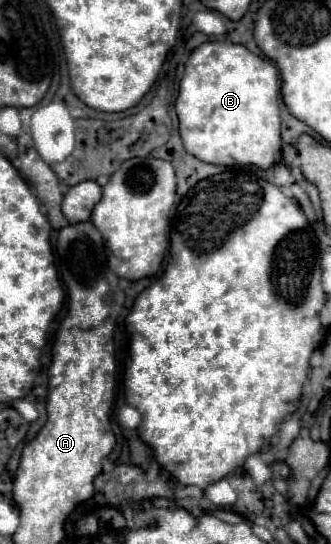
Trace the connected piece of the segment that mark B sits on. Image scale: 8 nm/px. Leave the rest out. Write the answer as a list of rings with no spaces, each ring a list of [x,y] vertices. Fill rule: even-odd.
[[[202,43],[186,61],[176,113],[184,149],[220,167],[256,165],[268,169],[280,153],[280,77],[274,63],[252,55],[244,45]]]

